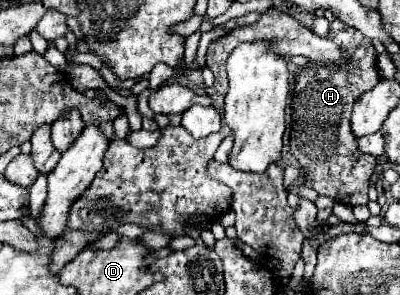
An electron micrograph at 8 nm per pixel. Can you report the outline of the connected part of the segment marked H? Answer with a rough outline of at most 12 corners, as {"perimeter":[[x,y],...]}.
{"perimeter":[[340,18],[352,66],[298,70],[290,152],[306,186],[368,198],[376,158],[356,150],[352,104],[380,82],[376,50]]}

